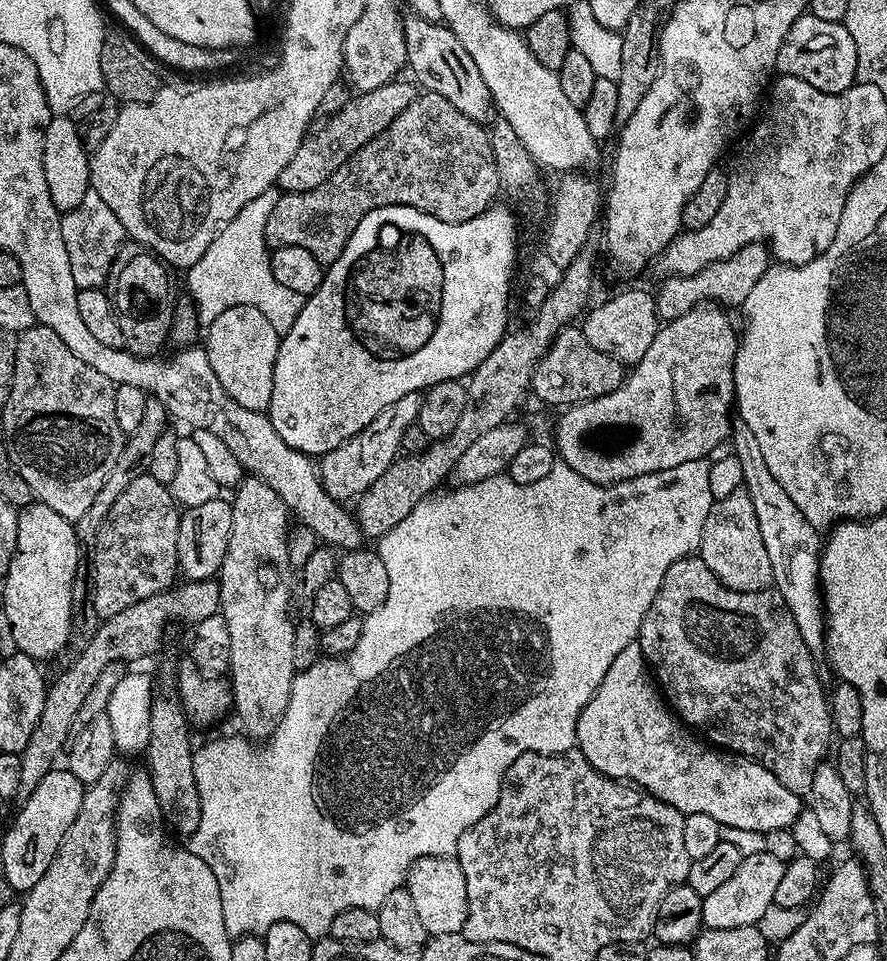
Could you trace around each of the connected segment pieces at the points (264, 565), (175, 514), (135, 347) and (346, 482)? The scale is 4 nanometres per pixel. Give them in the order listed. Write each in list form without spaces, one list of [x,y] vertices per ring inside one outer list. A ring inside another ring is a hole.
[[[245,475],[236,485],[230,503],[230,540],[226,542],[226,558],[218,573],[220,611],[230,630],[230,687],[234,716],[240,719],[243,735],[263,742],[278,726],[290,700],[292,680],[298,671],[294,662],[294,619],[288,614],[292,592],[292,564],[288,561],[288,507],[257,476]]]
[[[147,474],[134,478],[134,482],[122,490],[118,502],[110,506],[110,514],[106,514],[96,535],[96,553],[92,556],[92,608],[100,615],[101,621],[126,610],[126,606],[134,606],[134,602],[142,602],[142,598],[150,598],[173,587],[177,579],[175,576],[178,576],[176,551],[180,514],[181,509],[172,497],[169,485],[158,482],[158,478]]]
[[[135,242],[125,243],[118,252],[110,280],[112,309],[116,311],[124,347],[136,356],[159,355],[163,349],[160,347],[169,343],[178,299],[178,293],[172,289],[171,274],[169,265],[159,256],[153,256]]]
[[[408,392],[397,402],[391,403],[368,426],[360,430],[354,438],[348,439],[342,446],[328,451],[318,464],[320,481],[327,494],[341,502],[348,502],[368,489],[378,480],[397,459],[401,438],[409,425],[415,423],[420,409],[421,395]]]

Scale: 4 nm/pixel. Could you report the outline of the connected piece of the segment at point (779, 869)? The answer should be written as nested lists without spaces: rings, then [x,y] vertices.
[[[762,852],[745,856],[738,871],[726,883],[704,896],[702,902],[702,922],[704,928],[714,930],[734,930],[734,926],[759,925],[762,914],[774,905],[774,893],[784,873],[785,863],[774,858],[773,854]]]

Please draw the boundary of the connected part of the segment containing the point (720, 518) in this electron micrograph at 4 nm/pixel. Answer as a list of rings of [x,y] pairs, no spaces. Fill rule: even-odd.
[[[746,490],[712,501],[698,555],[730,590],[762,592],[772,584],[770,554],[766,554],[766,542],[762,542],[762,530],[758,530],[758,517],[754,515],[754,506]]]

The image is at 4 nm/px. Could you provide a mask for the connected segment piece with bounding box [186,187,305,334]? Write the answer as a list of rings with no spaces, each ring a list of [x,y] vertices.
[[[271,187],[262,194],[258,194],[258,198],[246,202],[246,206],[242,206],[242,210],[238,210],[236,217],[216,235],[214,242],[210,242],[210,246],[206,246],[206,254],[202,254],[202,258],[198,258],[198,262],[194,262],[194,266],[187,269],[189,292],[187,295],[196,305],[196,317],[200,319],[201,325],[212,324],[214,318],[218,318],[218,314],[222,314],[222,310],[230,310],[230,306],[254,306],[258,310],[262,310],[262,315],[269,320],[270,326],[274,326],[274,330],[281,334],[288,332],[294,318],[298,318],[305,297],[294,294],[294,290],[282,286],[282,282],[278,282],[278,278],[274,278],[270,244],[264,234],[266,218],[270,218],[270,210],[274,210],[280,195],[281,193],[275,187]]]

